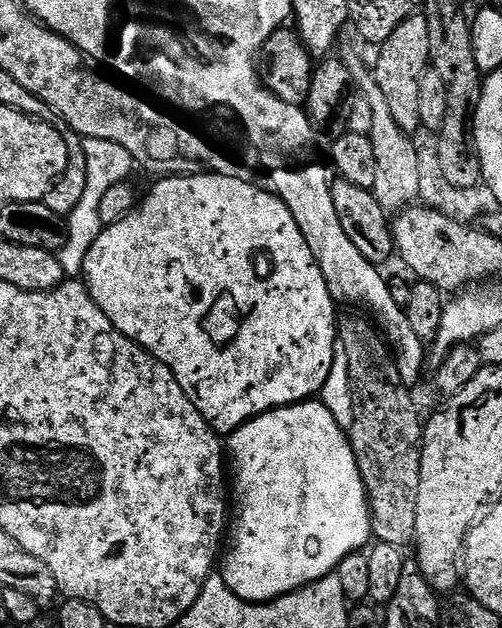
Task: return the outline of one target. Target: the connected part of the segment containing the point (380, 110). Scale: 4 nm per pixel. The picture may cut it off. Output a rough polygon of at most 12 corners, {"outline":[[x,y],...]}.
{"outline":[[346,58],[373,109],[374,195],[388,215],[419,201],[414,140],[393,119],[372,70]]}

